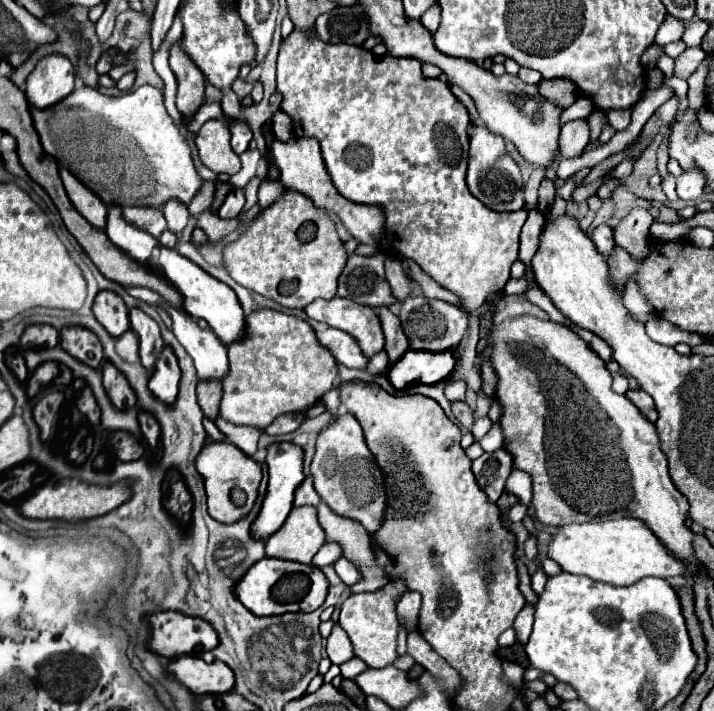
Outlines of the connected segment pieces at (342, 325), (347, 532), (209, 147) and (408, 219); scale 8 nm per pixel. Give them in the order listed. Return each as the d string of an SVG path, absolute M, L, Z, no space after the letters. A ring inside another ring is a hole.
M333 297L329 301L327 299L313 301L311 305L305 307L305 313L315 321L323 321L355 337L367 357L379 353L385 345L379 315L375 313L373 307L357 305L351 299Z
M319 503L319 523L327 533L327 541L337 541L343 547L343 557L359 567L363 579L351 587L351 593L371 593L389 583L389 577L373 561L373 549L367 529L349 517L337 515L329 505Z
M207 121L197 133L197 149L203 165L215 173L235 175L241 169L239 155L229 145L229 129L223 121Z
M293 31L289 35L289 39L285 39L281 43L279 49L279 59L276 63L277 86L276 90L283 95L283 105L281 109L293 119L293 133L297 135L297 131L301 135L307 137L315 137L321 145L321 153L327 165L327 171L335 183L335 187L339 189L339 193L355 203L375 203L375 205L383 205L385 207L385 217L387 217L387 225L385 225L385 245L399 251L401 257L409 257L415 259L415 263L431 277L435 279L441 287L449 289L451 293L455 293L459 297L459 303L465 311L475 311L479 309L485 301L487 295L503 291L505 283L509 281L509 271L511 265L517 261L519 255L519 235L521 235L521 227L527 221L527 211L513 211L513 213L497 213L491 211L489 207L485 207L479 199L475 199L465 183L465 171L467 171L467 159L469 159L469 113L467 107L451 93L449 85L439 81L439 79L427 79L421 73L421 61L419 59L405 59L405 57L391 57L391 55L383 55L377 57L371 51L365 51L363 47L355 47L355 45L347 45L347 43L339 43L339 45L331 45L331 43L323 43L319 41L313 33L299 33Z

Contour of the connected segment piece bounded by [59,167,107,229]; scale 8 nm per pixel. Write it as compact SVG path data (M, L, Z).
M59 169L67 197L71 199L73 207L93 225L99 229L105 229L105 217L107 217L107 205L91 191L87 189L71 171Z

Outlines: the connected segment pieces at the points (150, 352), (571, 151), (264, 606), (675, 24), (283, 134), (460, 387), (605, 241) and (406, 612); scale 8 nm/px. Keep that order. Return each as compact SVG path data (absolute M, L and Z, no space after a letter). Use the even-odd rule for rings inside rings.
M139 307L129 309L129 319L131 319L131 329L139 335L139 357L141 363L153 371L155 361L163 349L163 337L159 331L159 325Z
M585 119L565 123L559 135L559 153L563 159L579 157L589 145L589 127Z
M265 557L247 571L243 581L239 581L239 585L235 587L235 595L243 601L247 609L251 609L251 613L263 617L263 615L281 615L287 611L315 611L317 607L323 605L327 589L329 581L319 567Z
M667 15L665 21L661 23L659 31L657 31L655 43L657 43L657 45L667 45L667 43L673 43L673 41L679 41L679 39L683 37L683 33L685 33L683 21Z
M283 111L273 115L273 131L275 131L277 139L281 139L281 141L291 139L291 119Z
M451 381L451 383L447 385L447 389L445 389L445 397L447 397L449 401L465 399L465 389L467 389L465 381Z
M607 223L595 227L593 233L591 233L591 239L593 239L597 251L603 253L603 255L609 255L611 249L615 247L615 241L613 241L613 229L611 229Z
M405 591L401 601L397 603L397 615L405 619L407 629L415 629L419 625L419 609L421 609L421 595L415 591Z

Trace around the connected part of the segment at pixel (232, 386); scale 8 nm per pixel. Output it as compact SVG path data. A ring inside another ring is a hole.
M255 309L247 317L247 337L227 349L229 349L231 373L223 379L221 417L233 425L269 427L279 415L311 407L321 399L325 391L335 387L337 379L335 357L319 343L313 327L301 317L285 315L275 309Z

